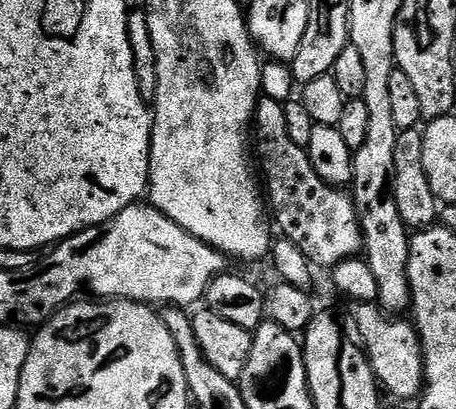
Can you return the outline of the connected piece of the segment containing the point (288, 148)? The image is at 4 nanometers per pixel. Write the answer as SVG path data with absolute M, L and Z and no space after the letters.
M260 96L259 103L255 106L253 122L253 141L254 144L255 141L259 144L259 161L263 164L261 177L265 182L265 193L269 198L274 224L277 229L279 224L279 229L283 232L280 234L286 240L301 247L312 266L334 267L349 257L359 257L363 253L363 232L350 192L325 184L317 171L313 171L313 163L306 148L289 139L289 127L285 123L283 107L282 101Z

